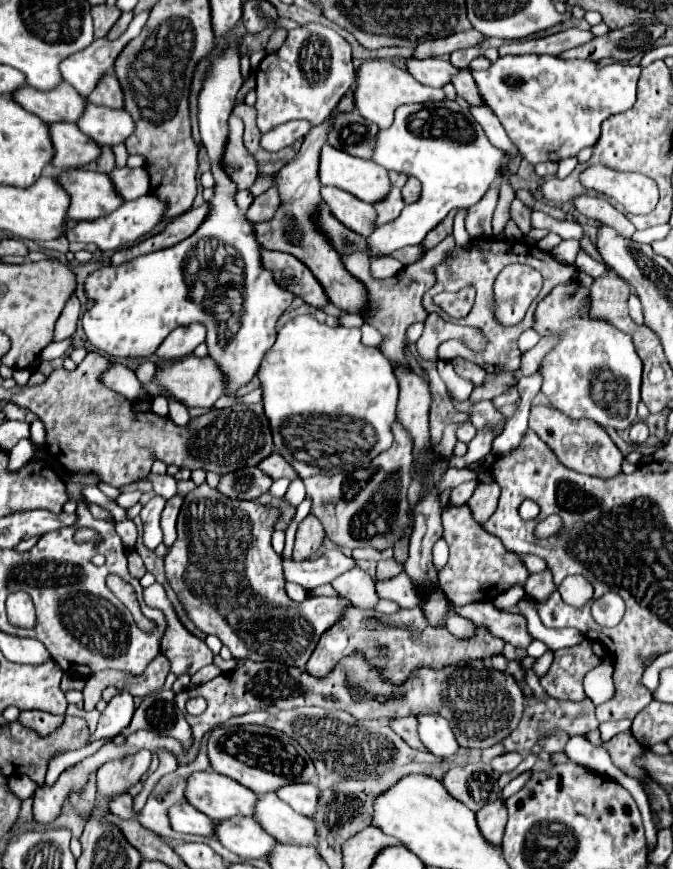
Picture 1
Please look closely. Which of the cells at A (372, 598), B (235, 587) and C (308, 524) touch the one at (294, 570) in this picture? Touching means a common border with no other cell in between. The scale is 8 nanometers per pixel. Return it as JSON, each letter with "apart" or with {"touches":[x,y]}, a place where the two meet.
{"A":{"touches":[343,573]},"B":{"touches":[283,571]},"C":{"touches":[301,560]}}

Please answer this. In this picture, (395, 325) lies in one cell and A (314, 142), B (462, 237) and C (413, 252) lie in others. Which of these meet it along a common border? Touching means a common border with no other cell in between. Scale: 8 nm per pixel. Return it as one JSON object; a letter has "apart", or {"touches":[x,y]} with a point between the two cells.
{"A":{"touches":[357,278]},"B":{"touches":[454,239]},"C":{"touches":[416,261]}}

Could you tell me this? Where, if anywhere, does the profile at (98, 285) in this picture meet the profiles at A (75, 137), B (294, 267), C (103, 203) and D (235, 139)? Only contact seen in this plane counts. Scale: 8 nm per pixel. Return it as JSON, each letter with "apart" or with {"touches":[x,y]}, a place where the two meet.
{"A":"apart","B":{"touches":[273,276]},"C":"apart","D":{"touches":[224,153]}}

